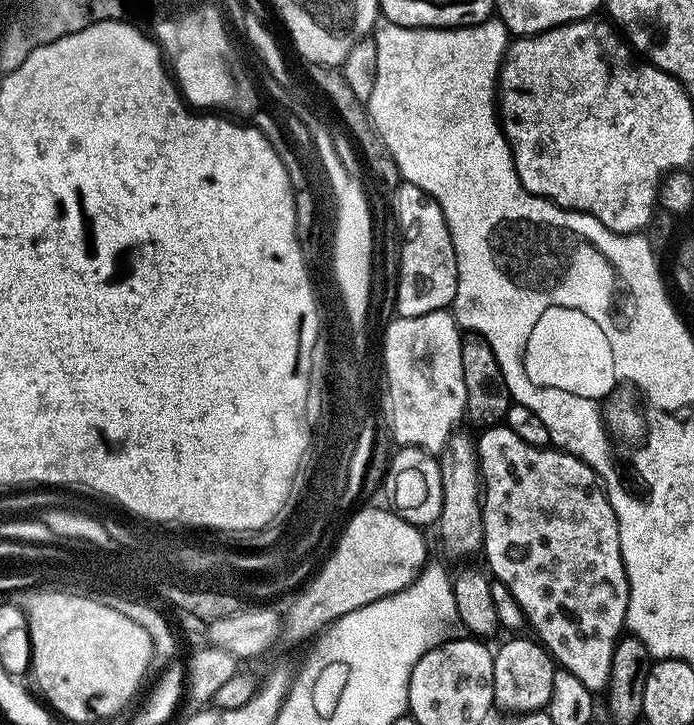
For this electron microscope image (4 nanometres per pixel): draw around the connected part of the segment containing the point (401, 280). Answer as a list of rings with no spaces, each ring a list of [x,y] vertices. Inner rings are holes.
[[[407,182],[397,183],[396,186],[392,208],[400,223],[400,275],[396,280],[399,289],[394,298],[395,315],[421,316],[445,311],[458,290],[458,262],[446,218],[438,202],[418,186]]]

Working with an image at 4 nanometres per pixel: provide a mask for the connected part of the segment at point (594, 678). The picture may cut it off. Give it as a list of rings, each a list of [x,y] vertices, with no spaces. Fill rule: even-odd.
[[[493,426],[485,428],[479,433],[480,440],[475,441],[476,462],[480,483],[482,485],[482,499],[480,502],[480,514],[482,518],[482,530],[484,531],[484,543],[482,553],[484,560],[488,563],[487,571],[495,579],[503,582],[506,590],[514,594],[518,606],[524,612],[527,627],[533,628],[535,639],[543,644],[551,654],[553,661],[559,667],[566,669],[574,678],[582,681],[582,686],[589,688],[594,694],[600,694],[608,687],[610,678],[610,662],[616,649],[617,640],[621,639],[625,631],[626,610],[628,609],[628,579],[622,562],[622,546],[618,538],[618,518],[614,514],[614,506],[610,506],[608,493],[604,491],[599,476],[586,462],[582,462],[577,456],[563,451],[555,446],[540,447],[530,445],[507,426]]]

